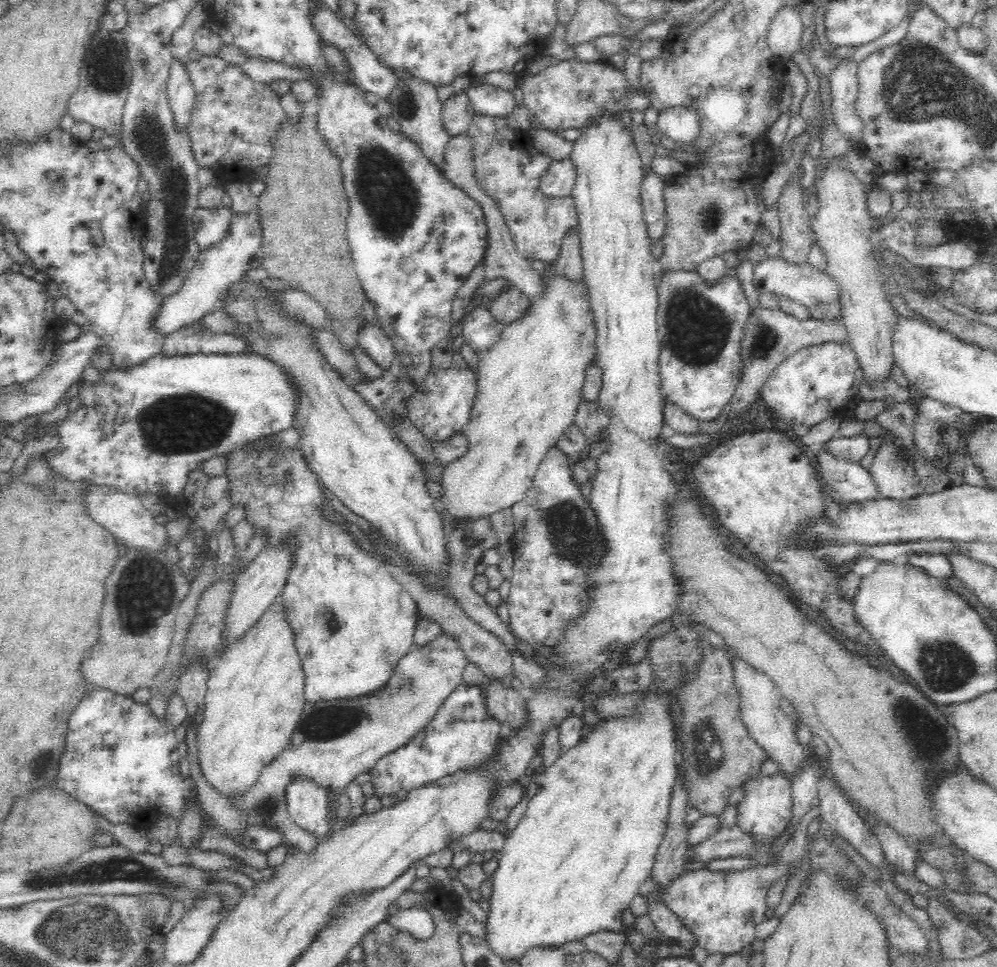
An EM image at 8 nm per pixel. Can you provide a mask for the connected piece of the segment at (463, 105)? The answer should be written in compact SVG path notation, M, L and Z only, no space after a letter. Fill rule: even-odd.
M465 93L452 94L444 103L441 112L441 123L448 136L466 134L470 128L475 110L469 106Z

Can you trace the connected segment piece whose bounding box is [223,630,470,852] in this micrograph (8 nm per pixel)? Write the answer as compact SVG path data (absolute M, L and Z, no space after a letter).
M443 630L428 642L421 645L414 644L408 654L398 662L386 688L380 692L376 692L368 698L356 698L356 700L306 702L301 720L294 730L288 746L259 768L260 772L256 774L256 778L250 786L235 793L223 794L225 803L244 817L246 826L275 830L285 846L292 845L292 847L305 852L312 850L316 846L316 838L296 826L296 823L288 816L286 794L289 793L287 792L289 787L295 781L310 780L318 787L330 792L338 792L344 787L346 788L355 780L355 776L369 771L378 758L400 748L416 732L423 730L424 726L436 714L444 699L453 690L456 690L459 684L464 683L462 674L468 664L470 664L470 659L466 655L462 643L458 641L458 637Z

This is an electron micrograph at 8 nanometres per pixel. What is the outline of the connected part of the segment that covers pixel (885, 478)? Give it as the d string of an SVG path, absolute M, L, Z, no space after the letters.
M888 429L882 430L880 434L880 446L872 454L872 464L869 469L877 484L878 497L905 499L922 492L920 477L916 474L912 461L904 452L898 435Z

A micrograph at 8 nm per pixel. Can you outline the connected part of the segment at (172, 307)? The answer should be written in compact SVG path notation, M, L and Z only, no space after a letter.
M255 211L246 214L236 214L229 234L222 241L214 242L199 254L196 267L182 284L177 294L170 296L165 301L165 306L158 316L158 327L160 331L170 334L185 324L192 323L215 309L218 298L226 292L225 288L249 269L261 267L260 244L262 236L258 218Z

